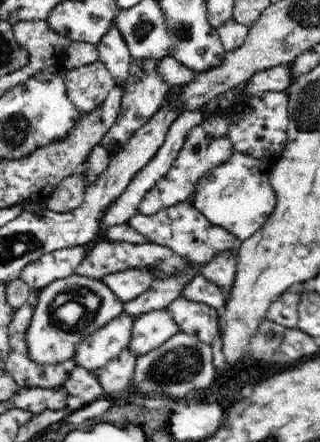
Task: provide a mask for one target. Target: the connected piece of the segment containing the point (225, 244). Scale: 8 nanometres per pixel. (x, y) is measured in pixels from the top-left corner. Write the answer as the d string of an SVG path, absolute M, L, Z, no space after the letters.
M191 201L169 206L169 208L159 210L159 212L152 215L137 212L127 223L139 234L146 236L151 243L170 248L191 265L203 266L213 261L215 257L223 252L237 251L242 242L233 237L229 231L225 231L225 229L207 221L205 216L192 206Z

